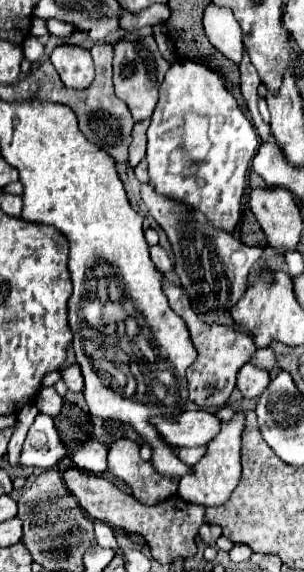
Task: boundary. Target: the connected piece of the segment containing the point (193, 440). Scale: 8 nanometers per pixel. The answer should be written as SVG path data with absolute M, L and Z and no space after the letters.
M184 411L174 419L152 419L162 439L176 447L208 445L218 433L222 421L210 411Z

